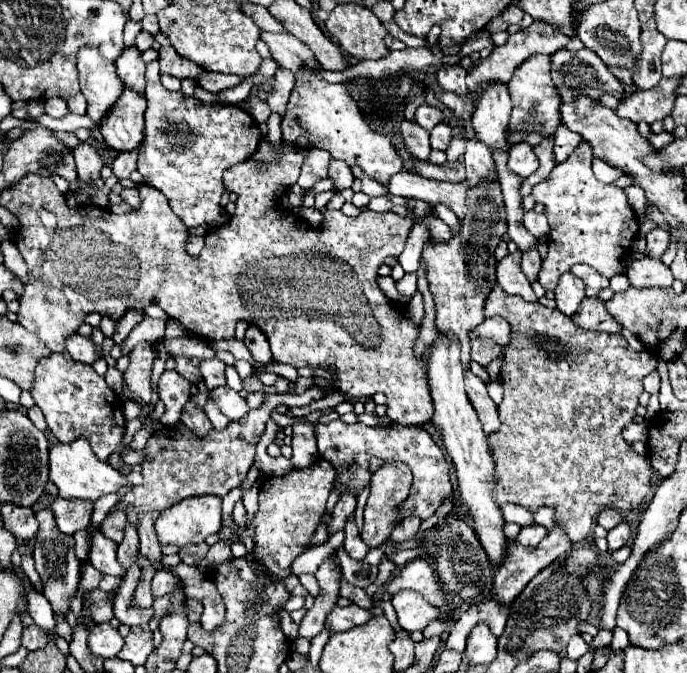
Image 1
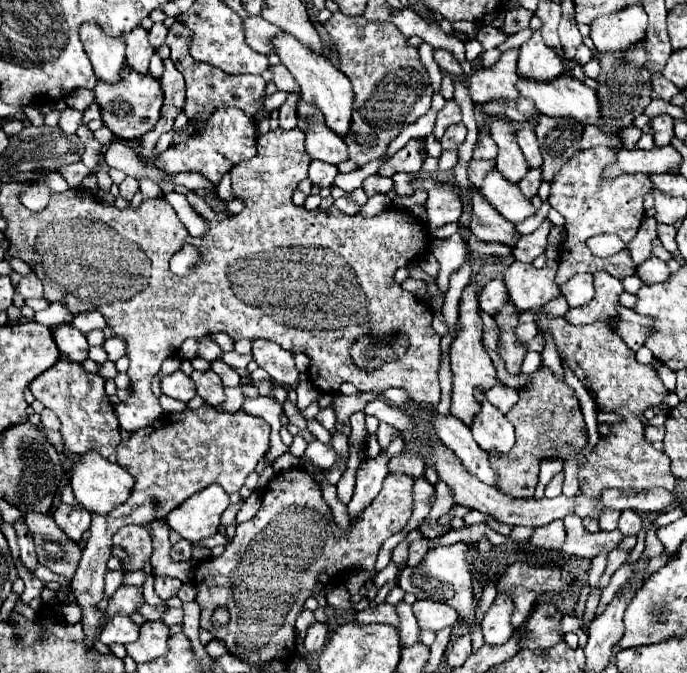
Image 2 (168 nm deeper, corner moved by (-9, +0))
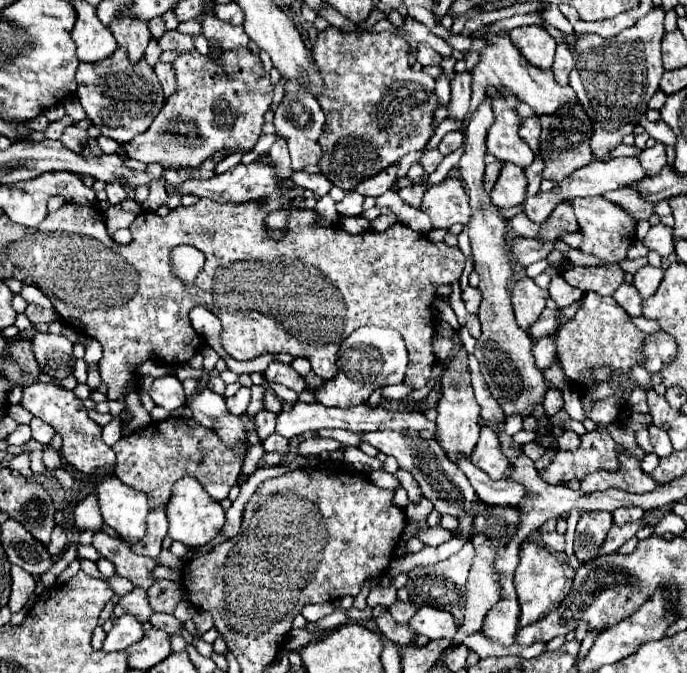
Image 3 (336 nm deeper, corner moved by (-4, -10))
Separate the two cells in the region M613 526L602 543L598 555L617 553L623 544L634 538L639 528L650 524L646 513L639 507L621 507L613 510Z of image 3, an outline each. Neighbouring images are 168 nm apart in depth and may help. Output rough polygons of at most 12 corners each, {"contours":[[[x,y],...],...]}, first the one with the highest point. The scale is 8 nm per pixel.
{"contours":[[[621,507],[612,512],[618,526],[640,520],[646,513],[639,507]],[[647,516],[623,526],[613,523],[598,555],[617,553],[650,524]]]}

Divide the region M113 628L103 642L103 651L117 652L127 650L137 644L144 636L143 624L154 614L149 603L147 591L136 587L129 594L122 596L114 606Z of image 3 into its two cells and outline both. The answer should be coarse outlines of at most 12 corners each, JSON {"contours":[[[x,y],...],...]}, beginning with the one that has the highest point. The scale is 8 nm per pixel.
{"contours":[[[139,587],[122,596],[111,613],[144,623],[154,614],[147,591]],[[132,614],[113,618],[103,651],[126,651],[143,638]]]}

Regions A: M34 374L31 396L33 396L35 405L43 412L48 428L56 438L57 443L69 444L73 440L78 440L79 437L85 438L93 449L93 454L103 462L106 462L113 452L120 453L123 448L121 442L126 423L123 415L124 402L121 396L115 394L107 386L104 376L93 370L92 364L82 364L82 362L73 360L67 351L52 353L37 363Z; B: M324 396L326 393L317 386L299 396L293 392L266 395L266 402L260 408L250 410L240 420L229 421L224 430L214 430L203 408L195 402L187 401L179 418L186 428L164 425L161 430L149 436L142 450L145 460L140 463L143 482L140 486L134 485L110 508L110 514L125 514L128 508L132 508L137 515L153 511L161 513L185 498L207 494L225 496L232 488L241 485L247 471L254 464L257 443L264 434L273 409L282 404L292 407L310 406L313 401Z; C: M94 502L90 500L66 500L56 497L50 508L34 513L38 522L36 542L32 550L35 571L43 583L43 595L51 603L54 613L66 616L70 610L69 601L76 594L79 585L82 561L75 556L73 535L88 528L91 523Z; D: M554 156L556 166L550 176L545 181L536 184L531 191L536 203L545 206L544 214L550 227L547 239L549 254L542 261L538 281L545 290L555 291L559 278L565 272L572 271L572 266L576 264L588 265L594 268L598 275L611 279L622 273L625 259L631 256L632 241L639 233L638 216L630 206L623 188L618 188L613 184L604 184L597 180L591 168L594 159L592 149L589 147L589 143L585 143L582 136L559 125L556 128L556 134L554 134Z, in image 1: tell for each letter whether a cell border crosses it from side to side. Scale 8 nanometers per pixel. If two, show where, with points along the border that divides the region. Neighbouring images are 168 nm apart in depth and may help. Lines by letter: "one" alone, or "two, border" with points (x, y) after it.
A: one
B: two, border (186, 428), (188, 427), (200, 436), (212, 429)
C: two, border (49, 508), (53, 514), (56, 526), (65, 534), (72, 536)
D: two, border (582, 139), (573, 151), (562, 161), (556, 163)

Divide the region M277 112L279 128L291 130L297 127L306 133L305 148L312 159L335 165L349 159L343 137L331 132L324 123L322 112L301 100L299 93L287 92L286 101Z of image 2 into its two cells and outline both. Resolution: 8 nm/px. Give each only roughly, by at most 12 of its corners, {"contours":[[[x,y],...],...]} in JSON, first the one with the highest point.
{"contours":[[[287,92],[277,108],[279,128],[297,127],[299,93]],[[304,100],[297,105],[297,128],[306,133],[312,159],[340,164],[347,144]]]}

